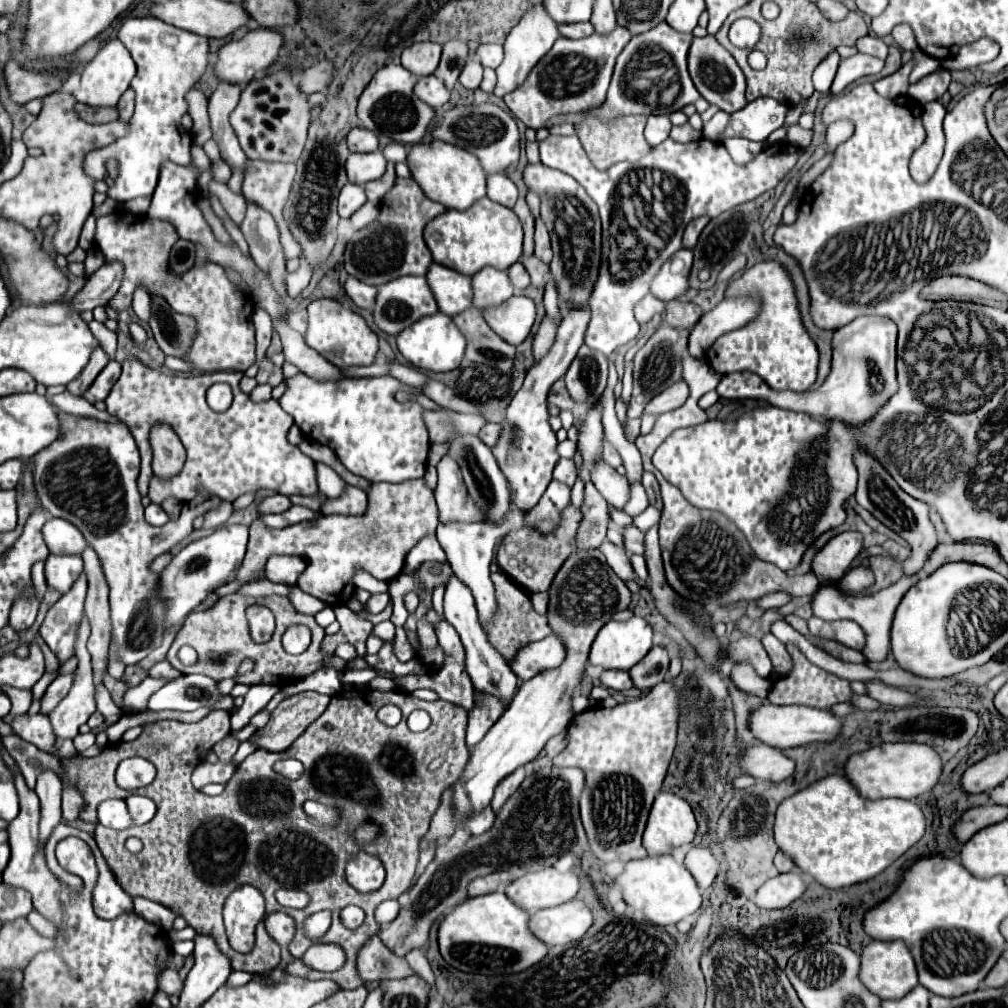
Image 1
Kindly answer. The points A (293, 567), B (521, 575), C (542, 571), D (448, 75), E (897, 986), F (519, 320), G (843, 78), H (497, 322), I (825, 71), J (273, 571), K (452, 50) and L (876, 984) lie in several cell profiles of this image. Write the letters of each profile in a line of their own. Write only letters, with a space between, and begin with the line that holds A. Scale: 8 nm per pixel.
A J
B C
D K
E L
F H
G
I

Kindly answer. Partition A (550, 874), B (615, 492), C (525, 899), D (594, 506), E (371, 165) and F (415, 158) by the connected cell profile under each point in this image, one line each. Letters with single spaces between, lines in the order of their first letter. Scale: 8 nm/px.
A C
B
D
E
F

